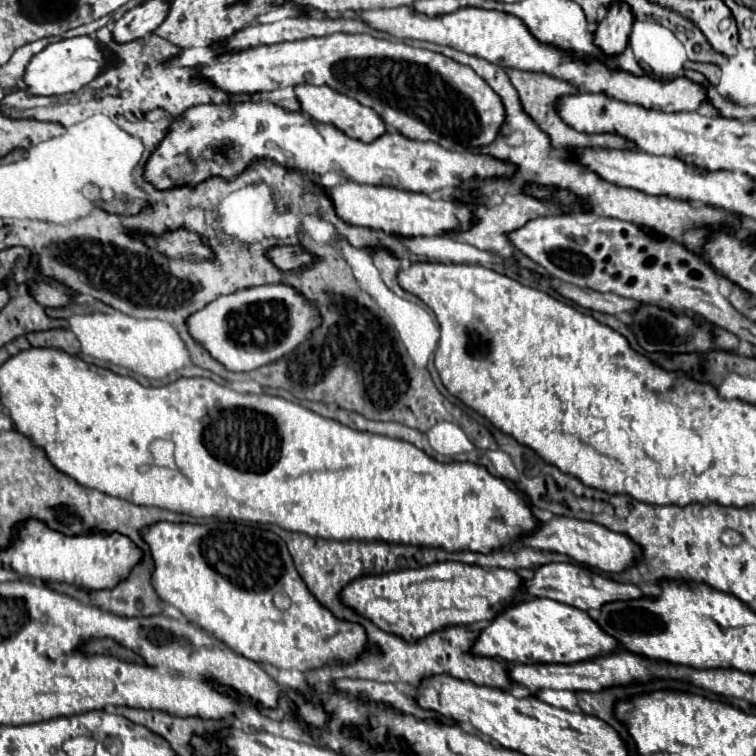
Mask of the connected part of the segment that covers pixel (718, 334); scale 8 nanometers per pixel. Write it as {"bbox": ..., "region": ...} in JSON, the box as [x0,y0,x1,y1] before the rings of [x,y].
{"bbox":[712,327,740,349],"region":[[[712,327],[712,337],[714,337],[714,345],[718,347],[718,349],[734,349],[734,347],[738,347],[740,345],[740,339],[734,335],[734,333],[730,333],[730,331],[726,331],[726,329],[722,329],[722,327]]]}

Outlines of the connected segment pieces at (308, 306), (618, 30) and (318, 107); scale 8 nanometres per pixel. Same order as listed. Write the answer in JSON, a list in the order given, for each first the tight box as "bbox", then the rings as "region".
[{"bbox":[188,283,320,373],"region":[[[282,283],[250,287],[250,289],[236,291],[232,295],[222,295],[188,319],[190,335],[198,343],[202,343],[210,351],[210,355],[216,361],[220,361],[226,369],[238,371],[238,373],[252,371],[252,369],[256,369],[256,365],[268,365],[272,361],[278,361],[286,353],[294,351],[304,339],[308,339],[312,329],[318,325],[320,325],[320,315],[316,311],[316,307],[304,295],[300,295],[294,287],[282,285]]]},{"bbox":[594,3,634,55],"region":[[[612,3],[608,7],[606,17],[598,23],[598,29],[594,33],[594,43],[606,53],[606,55],[618,55],[628,45],[628,37],[632,31],[634,15],[630,11],[628,3]]]},{"bbox":[296,85,386,143],"region":[[[298,85],[296,87],[296,97],[300,99],[300,105],[302,105],[302,111],[308,113],[312,119],[320,121],[320,123],[332,123],[336,125],[340,131],[344,131],[348,137],[354,137],[354,139],[360,139],[364,143],[372,143],[374,139],[378,139],[380,135],[386,133],[386,125],[384,121],[380,119],[380,115],[358,103],[356,99],[350,99],[348,95],[342,95],[326,85],[322,87],[316,87],[316,85]]]}]

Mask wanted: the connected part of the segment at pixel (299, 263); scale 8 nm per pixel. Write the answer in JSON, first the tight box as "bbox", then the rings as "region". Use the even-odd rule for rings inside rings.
{"bbox":[268,247,312,271],"region":[[[274,247],[268,251],[268,255],[274,261],[274,265],[282,271],[300,271],[312,263],[312,255],[304,253],[298,247]]]}

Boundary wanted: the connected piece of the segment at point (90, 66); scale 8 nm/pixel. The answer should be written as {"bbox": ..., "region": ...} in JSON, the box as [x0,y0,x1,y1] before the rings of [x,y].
{"bbox":[24,35,114,95],"region":[[[88,35],[50,43],[44,51],[34,55],[30,65],[26,67],[26,75],[24,75],[24,81],[28,85],[26,91],[30,95],[64,95],[78,91],[86,83],[90,83],[96,75],[100,75],[106,69],[106,63],[112,61],[114,61],[114,53]]]}

